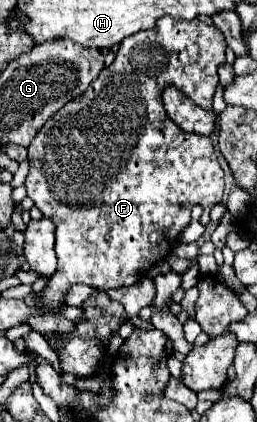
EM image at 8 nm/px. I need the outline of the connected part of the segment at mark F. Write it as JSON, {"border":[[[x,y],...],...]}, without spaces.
{"border":[[[165,16],[163,20],[159,20],[159,24],[153,28],[153,30],[143,30],[143,32],[137,32],[135,36],[129,36],[127,40],[121,42],[119,46],[119,52],[117,52],[117,58],[111,66],[107,66],[99,78],[91,84],[91,88],[87,88],[87,92],[83,96],[79,96],[79,100],[71,100],[71,104],[65,104],[51,120],[47,120],[47,124],[43,124],[43,128],[37,132],[37,136],[33,138],[31,146],[29,146],[29,160],[31,160],[31,166],[29,166],[29,174],[27,174],[27,180],[25,180],[25,188],[27,188],[27,196],[35,202],[35,206],[43,212],[43,216],[47,216],[57,232],[55,232],[55,252],[57,252],[57,260],[59,260],[59,266],[57,266],[57,272],[51,276],[49,284],[45,286],[45,290],[39,294],[39,308],[43,312],[57,312],[59,308],[65,306],[65,296],[67,292],[71,290],[73,284],[87,284],[87,286],[93,286],[93,288],[99,288],[99,290],[109,290],[109,288],[125,288],[125,286],[133,286],[137,284],[151,266],[157,266],[159,262],[167,260],[173,250],[177,248],[179,244],[179,234],[191,224],[191,208],[195,204],[199,204],[203,208],[203,214],[199,218],[199,222],[203,226],[209,224],[209,210],[213,204],[221,202],[225,183],[223,180],[224,172],[217,162],[217,154],[215,154],[215,148],[213,148],[213,142],[211,138],[207,136],[199,136],[199,134],[187,134],[183,130],[179,130],[175,126],[175,122],[167,116],[165,112],[165,106],[163,106],[163,90],[167,86],[175,86],[177,90],[181,90],[187,98],[191,98],[195,104],[199,104],[205,110],[212,110],[213,94],[215,94],[215,88],[219,84],[219,76],[217,76],[217,68],[221,64],[225,64],[225,50],[227,50],[227,44],[225,44],[225,38],[221,34],[219,28],[211,26],[211,24],[205,24],[201,20],[191,20],[191,22],[183,22],[183,20],[175,20],[171,16]]]}

